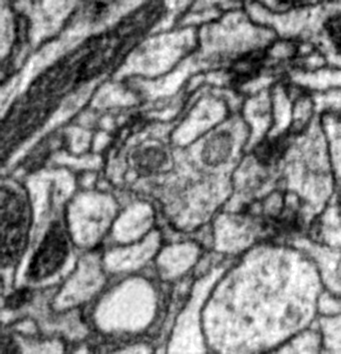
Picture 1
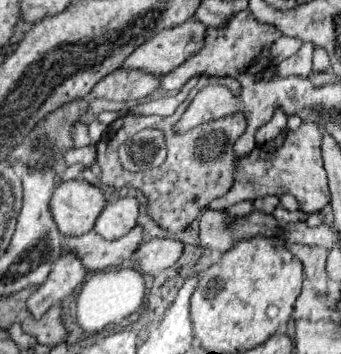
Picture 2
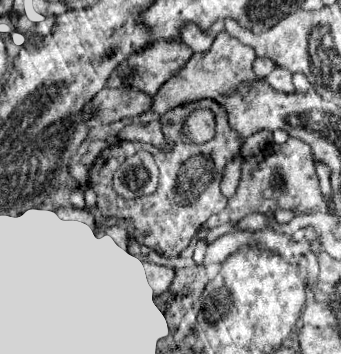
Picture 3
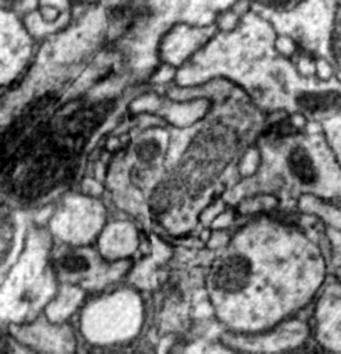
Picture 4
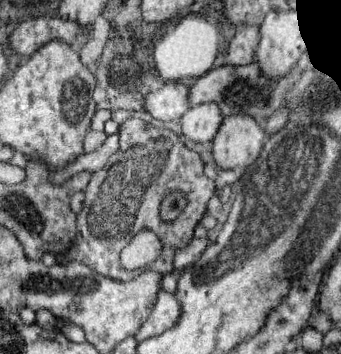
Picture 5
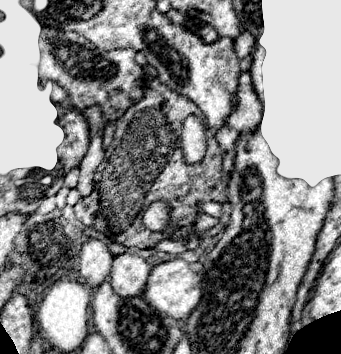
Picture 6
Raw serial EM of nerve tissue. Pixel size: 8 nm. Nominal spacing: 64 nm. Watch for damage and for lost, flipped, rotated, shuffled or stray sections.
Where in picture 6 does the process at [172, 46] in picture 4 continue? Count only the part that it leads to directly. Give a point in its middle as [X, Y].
[246, 110]

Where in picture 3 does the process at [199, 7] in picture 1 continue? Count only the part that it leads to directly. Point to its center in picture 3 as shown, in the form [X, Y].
[197, 40]

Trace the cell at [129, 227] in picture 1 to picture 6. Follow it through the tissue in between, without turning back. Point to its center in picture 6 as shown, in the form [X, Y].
[129, 271]

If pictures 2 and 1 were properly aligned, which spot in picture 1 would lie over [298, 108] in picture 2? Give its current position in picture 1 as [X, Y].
[302, 109]

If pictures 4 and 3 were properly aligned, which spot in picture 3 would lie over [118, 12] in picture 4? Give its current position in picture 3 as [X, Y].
[97, 41]

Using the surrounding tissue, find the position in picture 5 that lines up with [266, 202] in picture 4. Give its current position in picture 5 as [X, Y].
[57, 173]

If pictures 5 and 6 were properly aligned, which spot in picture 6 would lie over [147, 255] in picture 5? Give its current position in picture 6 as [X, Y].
[200, 146]

